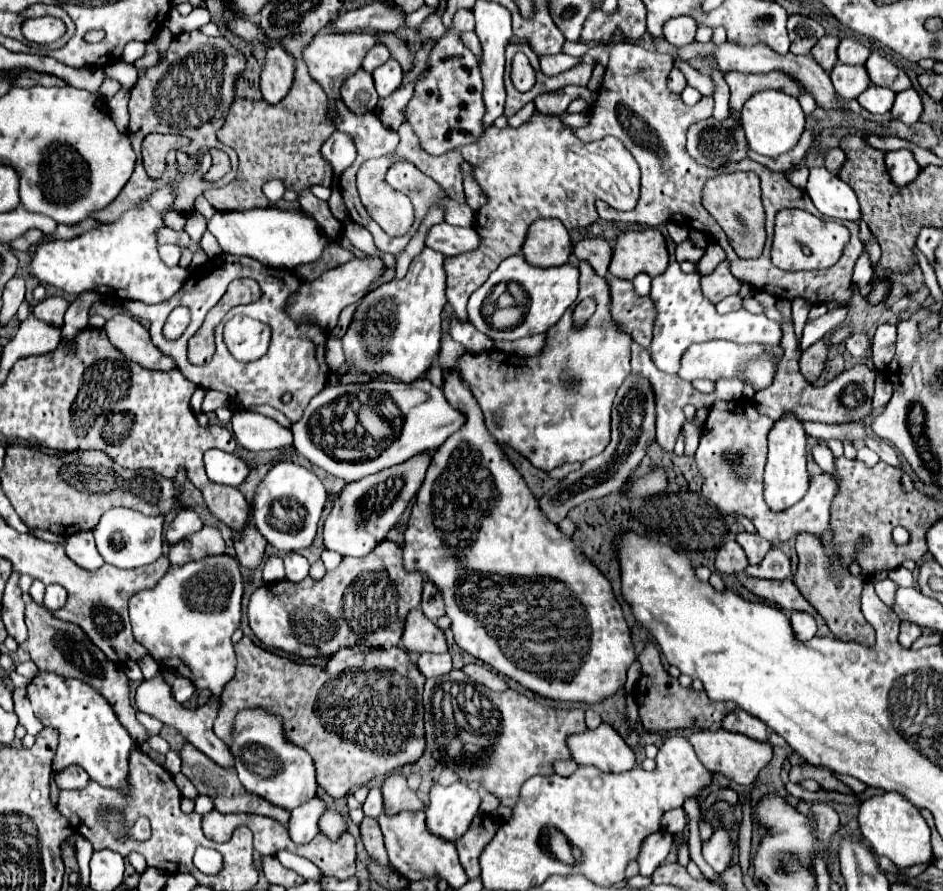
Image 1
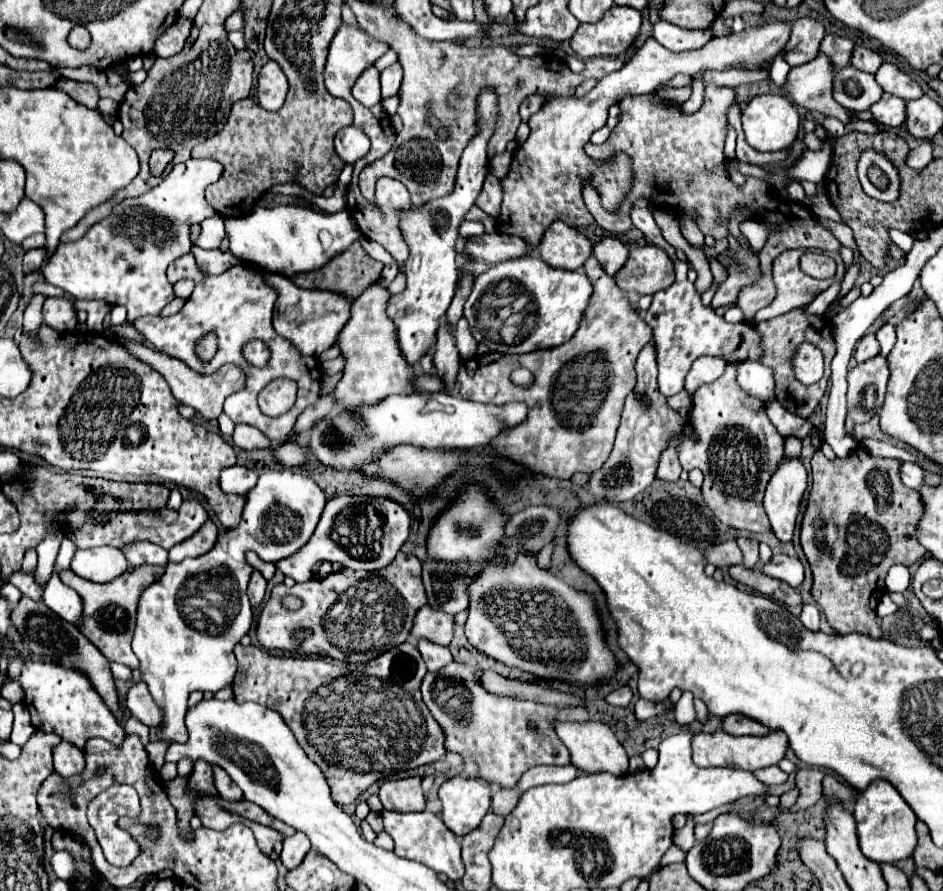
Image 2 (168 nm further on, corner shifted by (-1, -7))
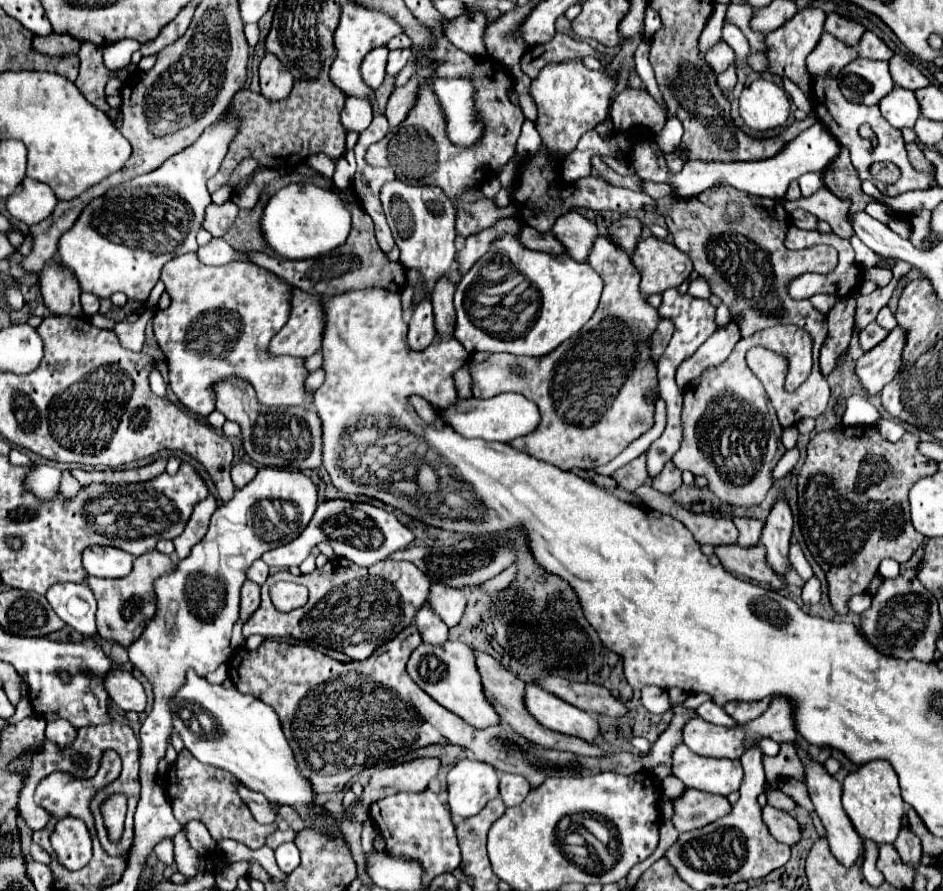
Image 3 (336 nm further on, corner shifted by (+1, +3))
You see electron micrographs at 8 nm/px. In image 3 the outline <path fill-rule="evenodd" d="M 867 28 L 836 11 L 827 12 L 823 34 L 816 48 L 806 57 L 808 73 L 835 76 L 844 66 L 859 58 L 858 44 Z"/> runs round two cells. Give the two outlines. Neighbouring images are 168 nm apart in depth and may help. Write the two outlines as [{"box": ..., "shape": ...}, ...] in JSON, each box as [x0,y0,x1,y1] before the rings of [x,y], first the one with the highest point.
[{"box":[823,11,867,49],"shape":[[[836,11],[827,12],[826,21],[823,31],[827,31],[837,40],[841,40],[844,44],[857,49],[862,35],[866,33],[867,28],[860,22],[848,19],[844,15],[836,13]]]},{"box":[806,31,859,76],"shape":[[[823,31],[816,48],[806,57],[808,73],[813,75],[835,76],[844,66],[859,58],[857,49]]]}]

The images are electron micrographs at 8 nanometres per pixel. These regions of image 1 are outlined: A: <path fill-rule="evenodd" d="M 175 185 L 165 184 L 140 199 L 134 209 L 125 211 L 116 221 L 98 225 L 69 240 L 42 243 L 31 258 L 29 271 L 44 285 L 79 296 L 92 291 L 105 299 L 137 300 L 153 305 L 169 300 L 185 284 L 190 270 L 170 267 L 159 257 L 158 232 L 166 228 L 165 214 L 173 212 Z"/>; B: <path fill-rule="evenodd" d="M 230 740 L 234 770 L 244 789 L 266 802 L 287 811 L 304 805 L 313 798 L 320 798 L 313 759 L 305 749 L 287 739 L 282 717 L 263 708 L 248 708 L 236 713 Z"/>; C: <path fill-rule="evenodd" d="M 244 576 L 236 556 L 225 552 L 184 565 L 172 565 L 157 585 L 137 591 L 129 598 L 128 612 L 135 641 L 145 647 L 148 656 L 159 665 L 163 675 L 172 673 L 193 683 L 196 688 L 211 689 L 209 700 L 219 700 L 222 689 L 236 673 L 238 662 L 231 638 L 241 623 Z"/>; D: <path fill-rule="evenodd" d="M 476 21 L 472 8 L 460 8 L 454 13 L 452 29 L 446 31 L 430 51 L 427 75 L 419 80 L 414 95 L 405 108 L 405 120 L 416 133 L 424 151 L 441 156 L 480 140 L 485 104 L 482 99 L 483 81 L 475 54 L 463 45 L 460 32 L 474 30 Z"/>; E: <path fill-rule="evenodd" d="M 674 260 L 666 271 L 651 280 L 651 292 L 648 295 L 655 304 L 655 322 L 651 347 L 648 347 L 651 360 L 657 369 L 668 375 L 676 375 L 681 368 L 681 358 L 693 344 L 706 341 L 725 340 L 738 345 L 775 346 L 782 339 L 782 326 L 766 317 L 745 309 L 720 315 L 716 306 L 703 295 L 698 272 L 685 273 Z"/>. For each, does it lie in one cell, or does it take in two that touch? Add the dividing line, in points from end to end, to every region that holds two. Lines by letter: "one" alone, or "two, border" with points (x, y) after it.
A: one
B: one
C: one
D: one
E: one

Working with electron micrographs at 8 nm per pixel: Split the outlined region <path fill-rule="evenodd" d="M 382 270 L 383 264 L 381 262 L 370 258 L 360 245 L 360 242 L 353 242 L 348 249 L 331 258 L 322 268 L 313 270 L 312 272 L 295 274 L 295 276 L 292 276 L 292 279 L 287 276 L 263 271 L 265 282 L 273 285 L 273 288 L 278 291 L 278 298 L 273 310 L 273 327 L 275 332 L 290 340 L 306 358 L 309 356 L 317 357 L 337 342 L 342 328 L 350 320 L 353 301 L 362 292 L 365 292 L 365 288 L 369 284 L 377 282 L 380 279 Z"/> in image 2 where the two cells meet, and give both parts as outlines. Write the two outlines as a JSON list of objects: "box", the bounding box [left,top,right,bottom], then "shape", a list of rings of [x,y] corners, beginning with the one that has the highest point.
[{"box":[291,242,383,301],"shape":[[[353,242],[348,249],[331,258],[322,268],[312,272],[295,274],[295,276],[292,276],[291,281],[300,288],[330,290],[343,294],[347,296],[347,299],[355,301],[362,292],[365,292],[365,288],[369,284],[380,279],[382,270],[383,264],[381,262],[370,258],[360,245],[360,242]]]},{"box":[262,273,352,358],"shape":[[[262,273],[265,282],[278,291],[273,310],[273,327],[277,334],[290,340],[306,358],[317,357],[337,342],[342,328],[350,320],[352,299],[330,290],[300,288],[287,276]]]}]

